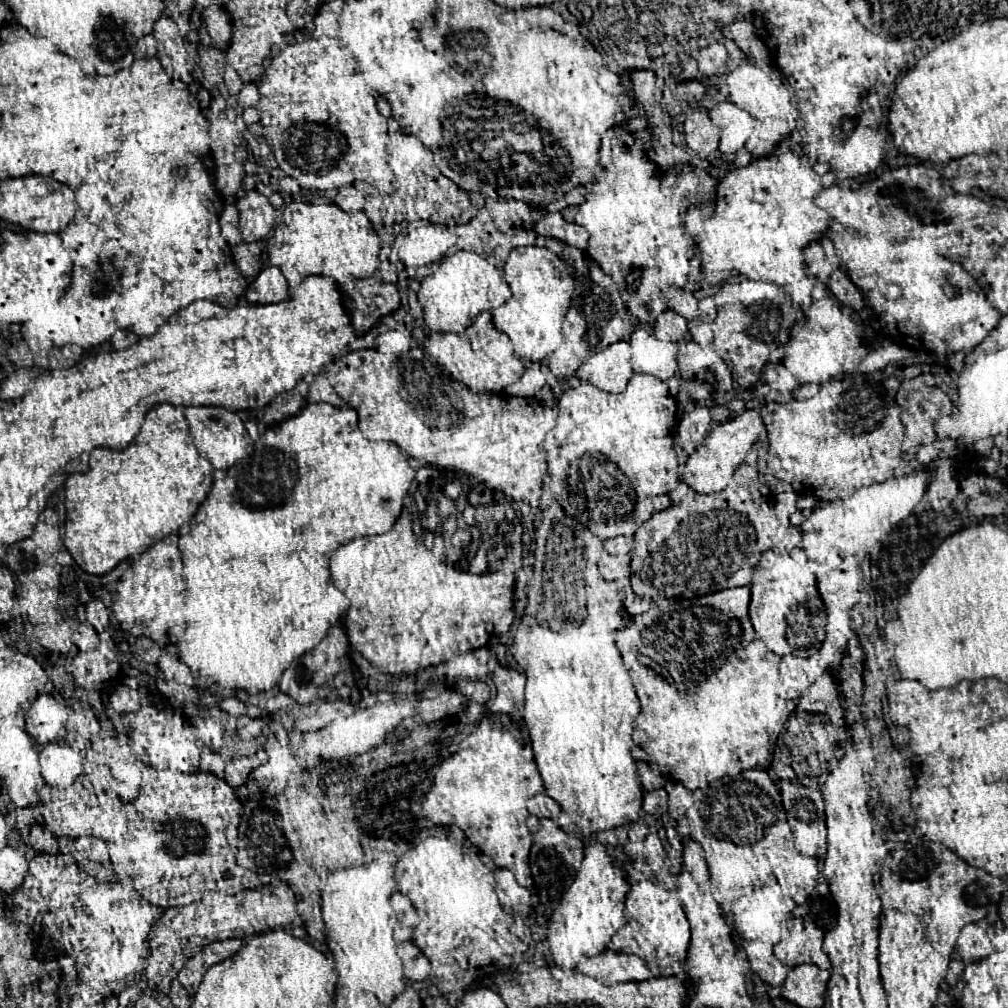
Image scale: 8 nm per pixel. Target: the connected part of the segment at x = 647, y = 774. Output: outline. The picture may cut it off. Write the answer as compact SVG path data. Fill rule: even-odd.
M639 763L637 773L639 773L641 785L645 791L653 791L653 789L659 789L665 785L665 777L653 763Z

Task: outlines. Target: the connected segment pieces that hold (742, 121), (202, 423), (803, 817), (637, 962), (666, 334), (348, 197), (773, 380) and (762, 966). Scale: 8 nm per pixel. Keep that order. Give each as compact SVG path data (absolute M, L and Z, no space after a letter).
M731 101L717 103L709 113L711 113L711 119L721 129L719 149L723 153L741 151L745 147L749 131L753 129L753 117Z
M185 407L183 409L187 425L189 425L189 435L191 441L197 449L197 453L209 461L215 469L219 471L227 471L229 467L233 467L237 461L243 459L243 455L247 453L251 439L243 427L243 421L229 409L225 407Z
M777 779L777 787L781 785L781 795L783 795L783 807L787 811L787 823L793 831L793 841L797 851L801 851L803 855L809 857L821 857L825 853L825 807L823 807L823 799L821 793L817 789L805 787L799 781L781 781Z
M605 951L595 957L581 957L575 969L597 979L603 985L615 985L621 981L641 981L649 977L649 967L641 957L613 951Z
M665 311L655 319L655 337L659 341L679 341L687 335L687 321L673 313Z
M347 185L347 187L341 187L337 191L337 197L335 197L335 205L341 207L345 213L355 213L355 211L363 211L363 205L365 205L365 193L353 185Z
M769 363L767 369L765 369L765 379L771 385L771 389L775 389L779 393L793 391L795 385L797 385L793 373L785 365L781 365L781 363Z
M749 941L745 945L745 953L749 959L751 969L767 983L771 985L783 985L785 977L787 977L787 967L783 969L781 961L773 955L773 949L769 943L765 941Z

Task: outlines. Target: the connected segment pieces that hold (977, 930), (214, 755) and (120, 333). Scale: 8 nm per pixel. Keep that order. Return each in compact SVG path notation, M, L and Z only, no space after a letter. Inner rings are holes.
M965 925L957 937L957 951L965 963L975 963L979 959L989 957L995 949L983 927Z
M209 751L209 761L201 761L201 769L213 773L213 775L223 775L225 769L225 759L217 751Z
M117 329L117 331L115 331L115 335L113 335L113 339L111 339L111 343L113 343L113 347L115 347L115 349L125 349L125 347L129 347L129 345L137 343L137 339L139 339L139 337L137 337L133 331Z

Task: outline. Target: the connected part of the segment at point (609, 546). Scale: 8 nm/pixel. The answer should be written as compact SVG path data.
M613 537L605 541L607 553L613 555L629 555L633 551L633 537Z

